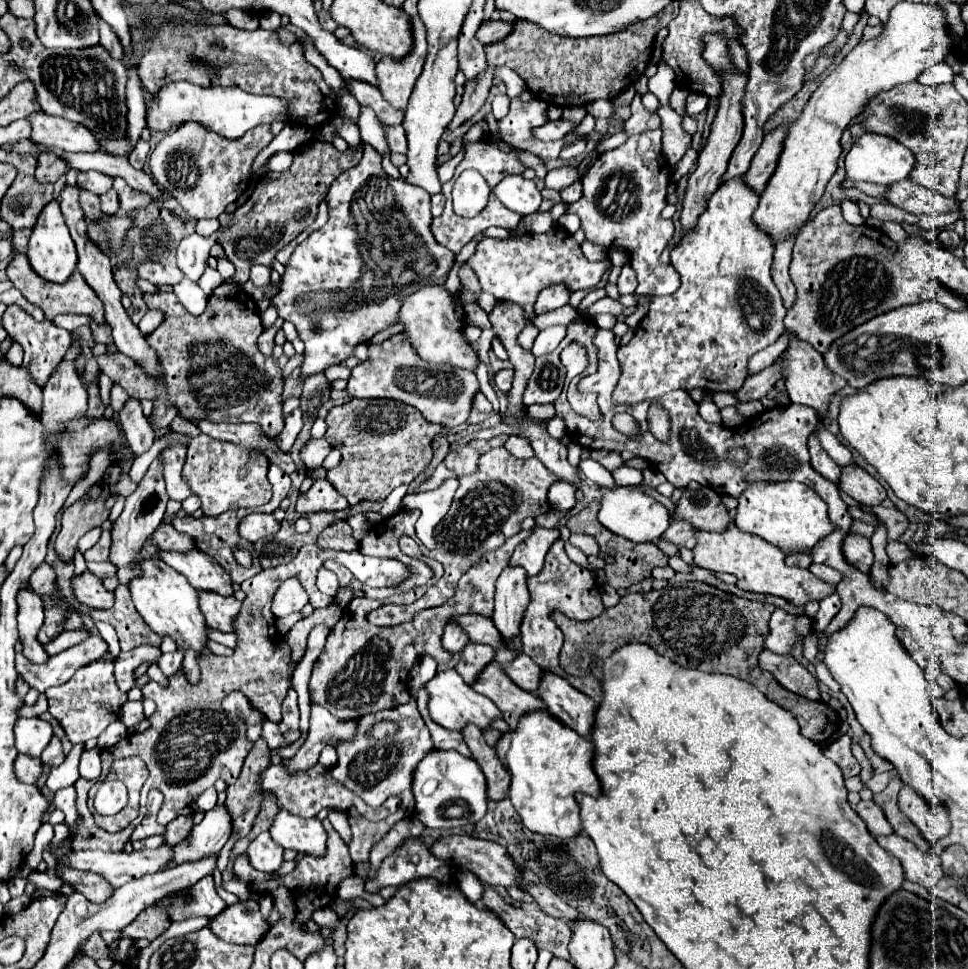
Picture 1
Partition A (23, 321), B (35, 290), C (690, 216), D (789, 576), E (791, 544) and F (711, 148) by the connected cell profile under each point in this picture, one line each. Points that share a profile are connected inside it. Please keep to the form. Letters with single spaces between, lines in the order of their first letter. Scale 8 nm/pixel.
A
B
C F
D
E

